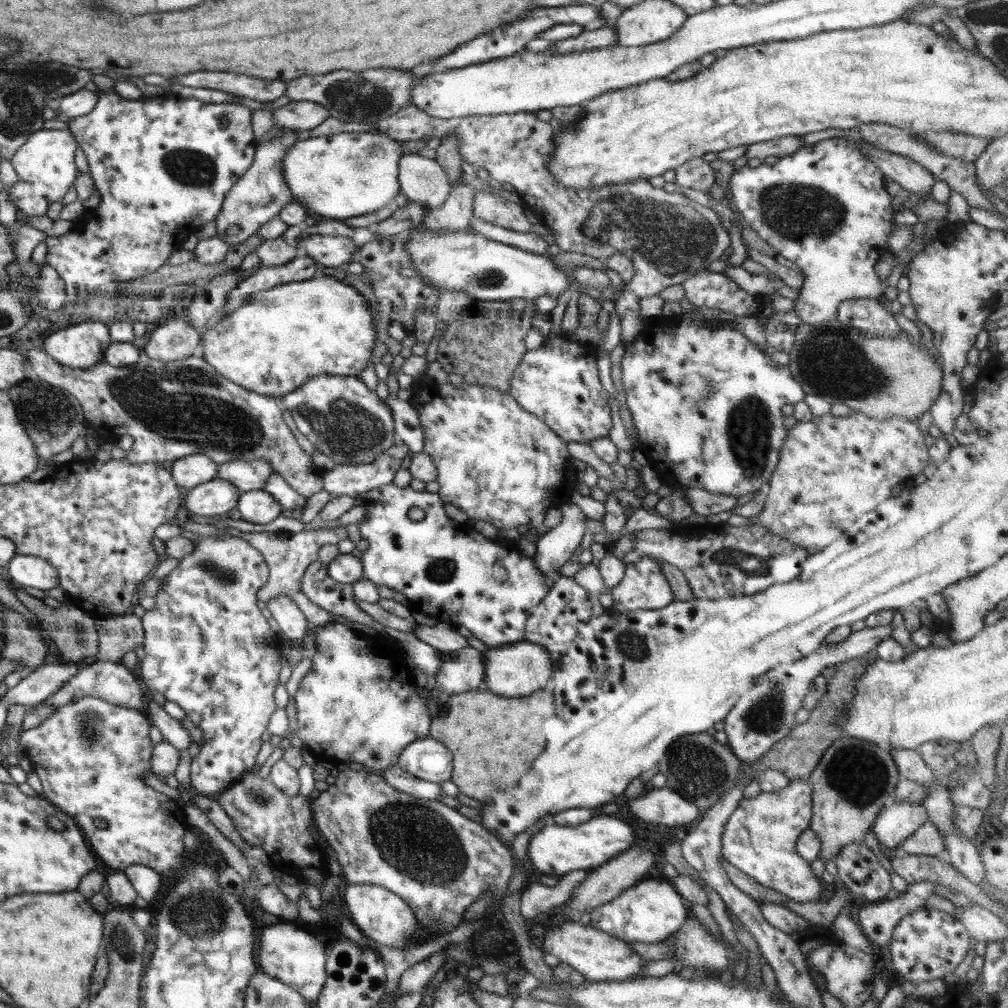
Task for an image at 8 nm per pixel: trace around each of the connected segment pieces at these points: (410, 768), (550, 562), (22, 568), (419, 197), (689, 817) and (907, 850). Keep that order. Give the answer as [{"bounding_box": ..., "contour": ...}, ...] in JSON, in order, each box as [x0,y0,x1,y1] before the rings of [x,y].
[{"bounding_box":[397,737,452,783],"contour":[[[424,737],[402,750],[397,766],[422,780],[440,783],[451,778],[452,752],[440,740]]]},{"bounding_box":[532,501,587,580],"contour":[[[570,501],[560,508],[562,521],[535,542],[536,553],[532,557],[541,574],[554,580],[561,575],[560,568],[570,560],[587,528],[587,516],[576,503]]]},{"bounding_box":[3,554,59,591],"contour":[[[16,554],[3,572],[15,586],[31,586],[45,591],[59,586],[59,569],[38,555]]]},{"bounding_box":[398,152,451,210],"contour":[[[418,152],[400,157],[398,178],[401,193],[427,210],[438,210],[451,191],[442,166],[436,159],[420,156]]]},{"bounding_box":[627,786,702,828],"contour":[[[664,786],[648,788],[643,795],[627,802],[630,812],[644,822],[656,822],[665,828],[686,825],[702,816],[700,809]]]},{"bounding_box":[898,821,945,858],"contour":[[[930,821],[916,830],[912,836],[899,844],[898,852],[903,854],[924,854],[945,858],[945,843],[939,830]]]}]

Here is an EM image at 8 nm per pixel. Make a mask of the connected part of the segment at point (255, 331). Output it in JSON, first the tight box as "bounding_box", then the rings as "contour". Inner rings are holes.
{"bounding_box":[201,276,378,397],"contour":[[[328,276],[257,292],[240,308],[209,325],[204,338],[201,338],[202,359],[234,384],[270,397],[284,396],[315,376],[358,377],[367,362],[372,360],[372,348],[378,340],[366,302],[366,298],[352,286]]]}

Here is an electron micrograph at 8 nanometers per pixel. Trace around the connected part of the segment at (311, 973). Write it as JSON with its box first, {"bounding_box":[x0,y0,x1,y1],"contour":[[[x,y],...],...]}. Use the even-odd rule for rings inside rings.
{"bounding_box":[257,921,326,1005],"contour":[[[289,921],[273,925],[260,925],[257,938],[257,964],[259,970],[291,986],[307,1002],[314,1005],[326,980],[326,953],[322,941],[315,934],[299,929]]]}

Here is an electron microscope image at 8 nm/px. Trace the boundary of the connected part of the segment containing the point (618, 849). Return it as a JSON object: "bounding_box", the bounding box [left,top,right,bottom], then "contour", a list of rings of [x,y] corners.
{"bounding_box":[527,816,636,881],"contour":[[[598,816],[586,824],[574,827],[548,824],[530,839],[527,857],[534,870],[539,870],[547,881],[575,870],[593,870],[606,861],[627,851],[636,842],[634,830],[626,822],[614,816]]]}

